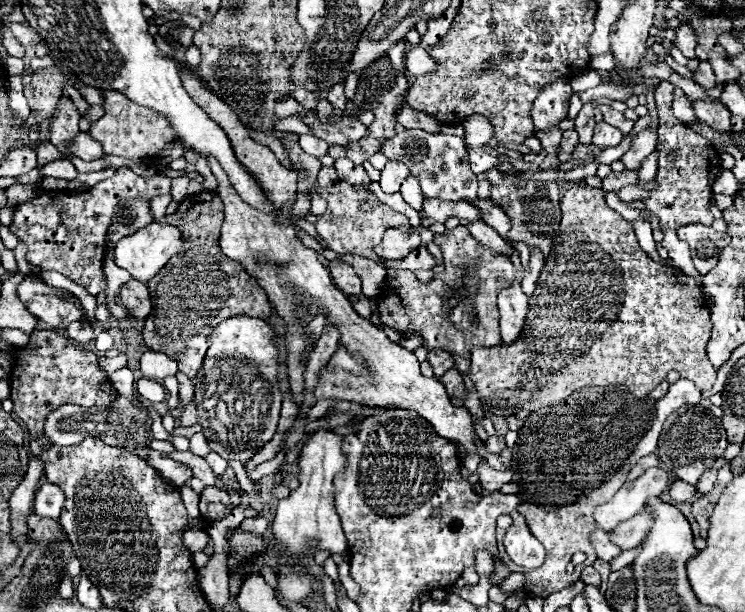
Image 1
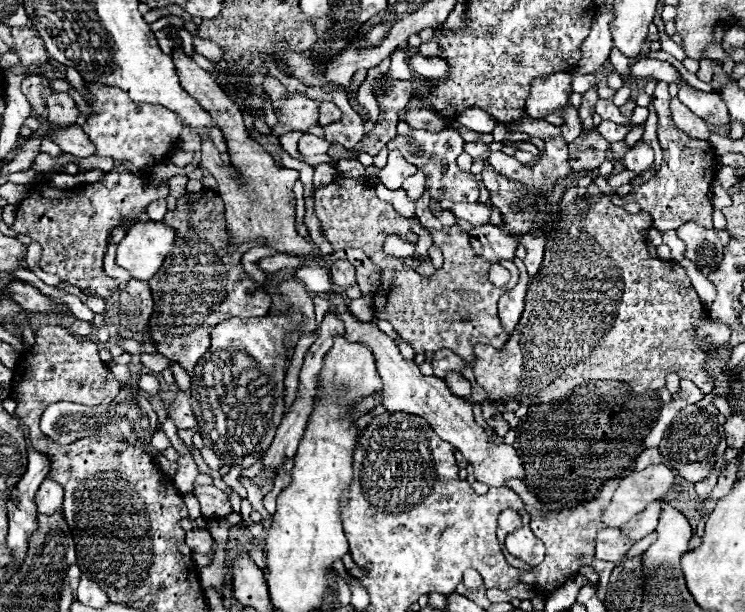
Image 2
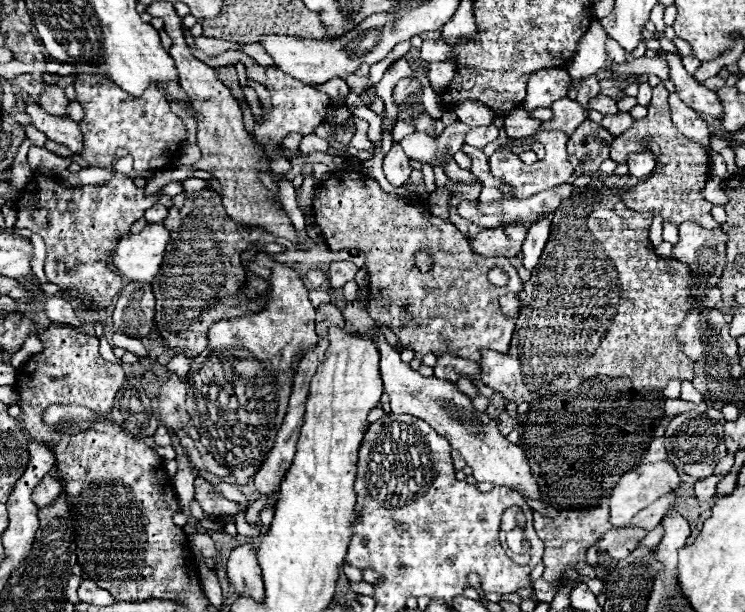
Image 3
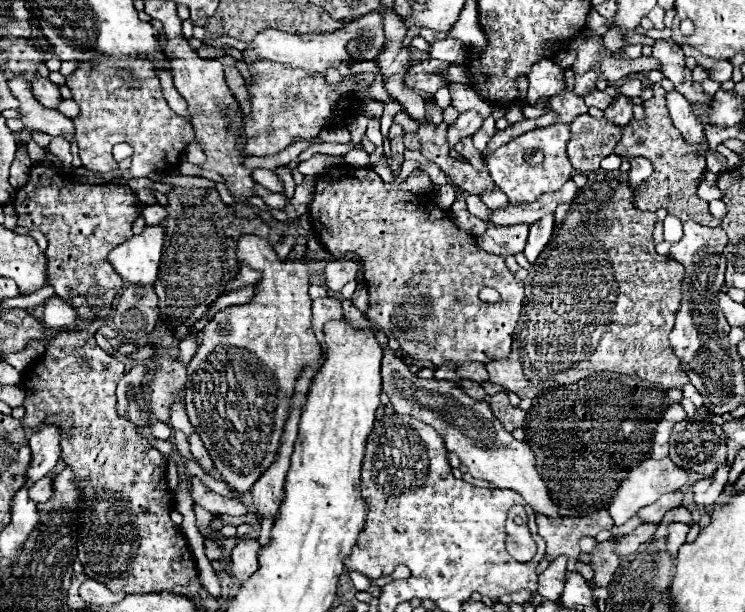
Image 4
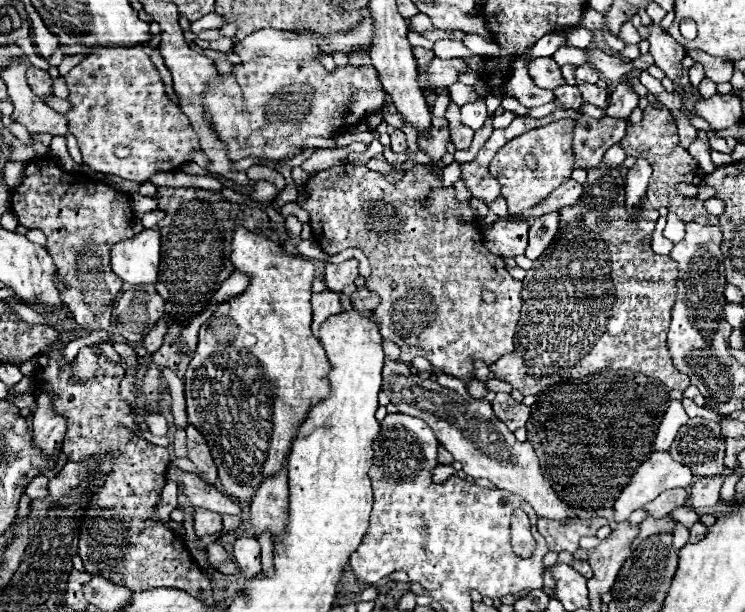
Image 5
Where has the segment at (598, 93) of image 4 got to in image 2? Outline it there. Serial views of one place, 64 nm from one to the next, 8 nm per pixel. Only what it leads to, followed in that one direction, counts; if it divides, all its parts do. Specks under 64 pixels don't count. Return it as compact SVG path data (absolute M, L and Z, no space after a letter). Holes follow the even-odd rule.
M598 100L596 102L596 114L600 114L602 120L610 120L614 124L626 124L626 122L630 122L630 120L626 120L620 114L620 110L610 100Z

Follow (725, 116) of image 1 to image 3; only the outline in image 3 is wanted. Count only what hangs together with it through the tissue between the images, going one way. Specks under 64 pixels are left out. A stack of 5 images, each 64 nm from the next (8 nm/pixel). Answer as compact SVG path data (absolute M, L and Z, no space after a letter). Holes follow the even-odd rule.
M664 54L668 66L670 66L670 80L674 82L676 86L676 94L680 96L682 102L686 102L694 112L698 114L704 114L712 120L718 120L722 118L724 110L718 102L718 94L704 88L702 84L698 84L682 66L680 62L680 56L674 56L674 54Z

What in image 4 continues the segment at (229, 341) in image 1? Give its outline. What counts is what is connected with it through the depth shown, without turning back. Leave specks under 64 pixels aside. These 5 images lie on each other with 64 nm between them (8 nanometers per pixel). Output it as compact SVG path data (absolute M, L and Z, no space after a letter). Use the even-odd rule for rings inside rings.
M258 236L240 238L236 256L242 266L248 264L262 272L262 280L258 282L258 292L254 294L252 302L220 310L204 326L202 344L198 346L196 356L186 368L188 382L184 392L186 392L188 418L196 428L196 432L202 436L202 442L210 452L216 470L222 474L222 480L232 490L244 494L254 486L258 476L276 458L276 450L280 446L284 422L290 412L290 400L294 394L294 382L298 374L312 360L322 364L324 354L312 332L312 300L308 298L306 264L280 260L278 254L272 250L272 246Z

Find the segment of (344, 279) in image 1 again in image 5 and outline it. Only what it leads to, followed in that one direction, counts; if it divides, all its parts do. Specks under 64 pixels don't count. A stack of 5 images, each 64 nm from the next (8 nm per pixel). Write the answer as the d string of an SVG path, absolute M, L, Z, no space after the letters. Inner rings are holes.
M346 260L340 264L326 264L326 286L328 290L342 292L344 286L352 284L358 276L358 260Z

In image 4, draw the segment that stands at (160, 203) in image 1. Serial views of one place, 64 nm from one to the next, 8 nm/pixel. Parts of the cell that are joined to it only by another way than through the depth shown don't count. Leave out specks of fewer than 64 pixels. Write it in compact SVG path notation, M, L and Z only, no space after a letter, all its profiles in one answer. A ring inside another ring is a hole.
M154 204L154 206L148 206L142 212L142 216L146 220L146 226L158 226L166 218L166 208L160 206L160 204Z

